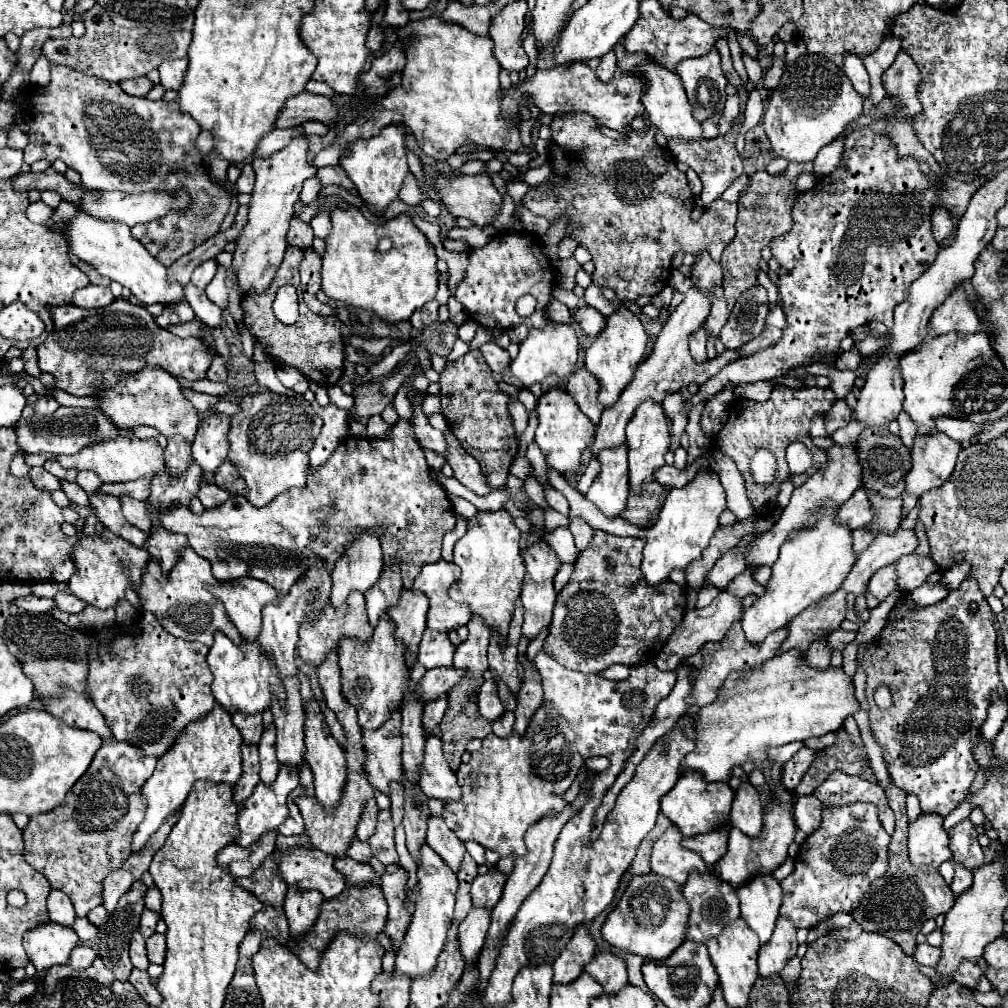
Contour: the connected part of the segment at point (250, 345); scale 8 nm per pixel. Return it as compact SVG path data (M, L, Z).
M240 328L240 334L242 334L242 348L244 348L244 354L252 360L252 352L254 352L254 336L248 332L248 328Z

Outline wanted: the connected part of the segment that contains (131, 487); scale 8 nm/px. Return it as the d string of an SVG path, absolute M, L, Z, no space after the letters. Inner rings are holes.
M140 478L140 480L134 480L134 482L124 482L124 484L104 484L100 488L100 492L108 492L112 496L120 496L120 494L128 494L132 498L138 498L138 500L144 500L148 502L148 494L150 494L150 482L152 478Z

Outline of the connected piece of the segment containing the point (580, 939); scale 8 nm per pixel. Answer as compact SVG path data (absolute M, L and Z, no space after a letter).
M580 926L580 930L576 930L576 934L572 936L572 940L568 942L568 946L562 950L560 958L556 958L554 966L554 982L556 984L570 984L572 980L576 980L584 966L592 960L596 952L596 944L588 932L586 926Z

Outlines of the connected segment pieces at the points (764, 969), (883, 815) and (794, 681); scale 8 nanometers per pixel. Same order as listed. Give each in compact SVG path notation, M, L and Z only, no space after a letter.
M778 918L772 938L764 946L760 946L758 952L760 976L778 974L788 964L788 960L796 956L796 948L796 928L792 926L792 922L788 922L788 918Z
M836 770L826 778L826 782L822 782L816 788L814 796L826 808L848 806L848 804L854 804L854 802L872 802L878 808L878 816L880 816L884 830L888 834L894 832L894 812L890 810L886 796L884 796L884 790L878 784L872 784L864 778L848 776L840 770Z
M796 650L774 656L764 664L748 668L744 672L730 674L720 690L720 694L728 694L728 696L718 696L712 704L704 706L696 716L696 734L698 734L696 748L682 760L680 772L688 768L702 770L708 782L716 782L716 780L728 782L728 776L734 766L742 766L744 762L754 762L754 760L766 760L768 748L784 746L796 740L802 742L812 736L824 736L828 732L836 732L838 728L842 728L844 720L860 708L858 700L854 698L854 690L856 690L854 680L842 668L828 666L826 670L816 670L806 662L806 658L804 662L800 662L800 658L796 658Z

